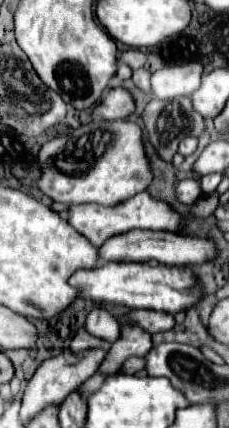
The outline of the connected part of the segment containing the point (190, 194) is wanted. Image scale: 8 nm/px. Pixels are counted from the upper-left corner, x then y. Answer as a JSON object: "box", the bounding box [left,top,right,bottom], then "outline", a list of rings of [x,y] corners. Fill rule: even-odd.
{"box":[175,179,201,205],"outline":[[[181,179],[175,187],[175,197],[183,203],[183,205],[193,205],[197,201],[197,197],[201,195],[201,187],[197,181],[193,179]]]}

